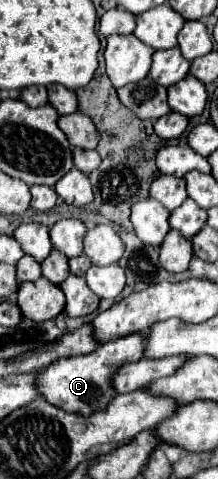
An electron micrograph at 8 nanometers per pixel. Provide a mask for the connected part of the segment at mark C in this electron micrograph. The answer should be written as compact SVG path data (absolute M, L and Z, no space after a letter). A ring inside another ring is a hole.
M130 334L124 338L116 338L110 342L104 342L98 346L94 352L84 354L84 356L72 356L72 358L62 358L48 368L44 368L38 374L38 392L42 398L62 410L90 416L96 410L106 408L106 402L114 398L114 390L110 386L110 376L122 366L130 362L138 362L142 358L142 350L146 346L146 340L142 334Z

